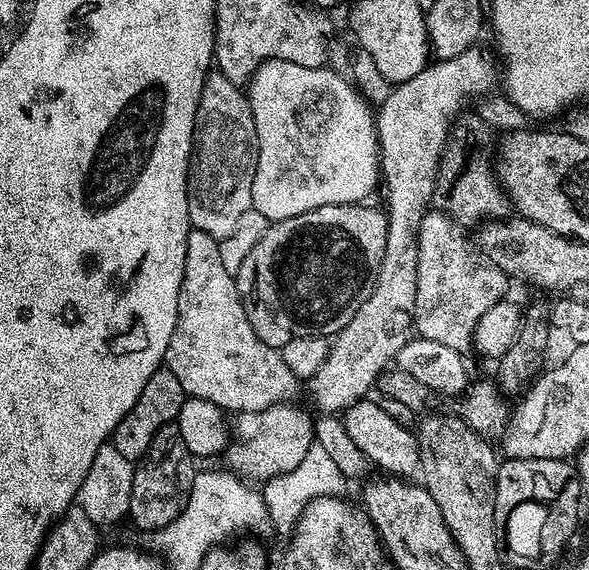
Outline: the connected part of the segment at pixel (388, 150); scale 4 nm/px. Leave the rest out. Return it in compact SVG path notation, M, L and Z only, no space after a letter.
M472 47L461 51L453 59L444 61L436 60L428 64L413 79L400 81L395 89L383 102L375 113L375 132L379 134L379 156L381 158L381 177L387 181L387 205L385 212L387 217L388 235L385 239L384 258L381 259L379 273L376 276L375 286L368 298L361 303L361 307L344 329L330 342L325 363L306 382L315 405L323 415L335 415L346 410L347 406L364 400L370 389L376 388L380 377L384 376L383 369L394 362L395 355L399 351L400 338L395 338L391 330L391 320L395 313L414 314L415 300L417 299L417 251L419 250L419 228L421 219L429 211L431 194L435 191L435 175L443 159L443 151L447 147L447 138L451 135L451 127L455 124L463 104L472 97L478 99L490 94L491 88L497 85L497 61L490 57L480 47Z

